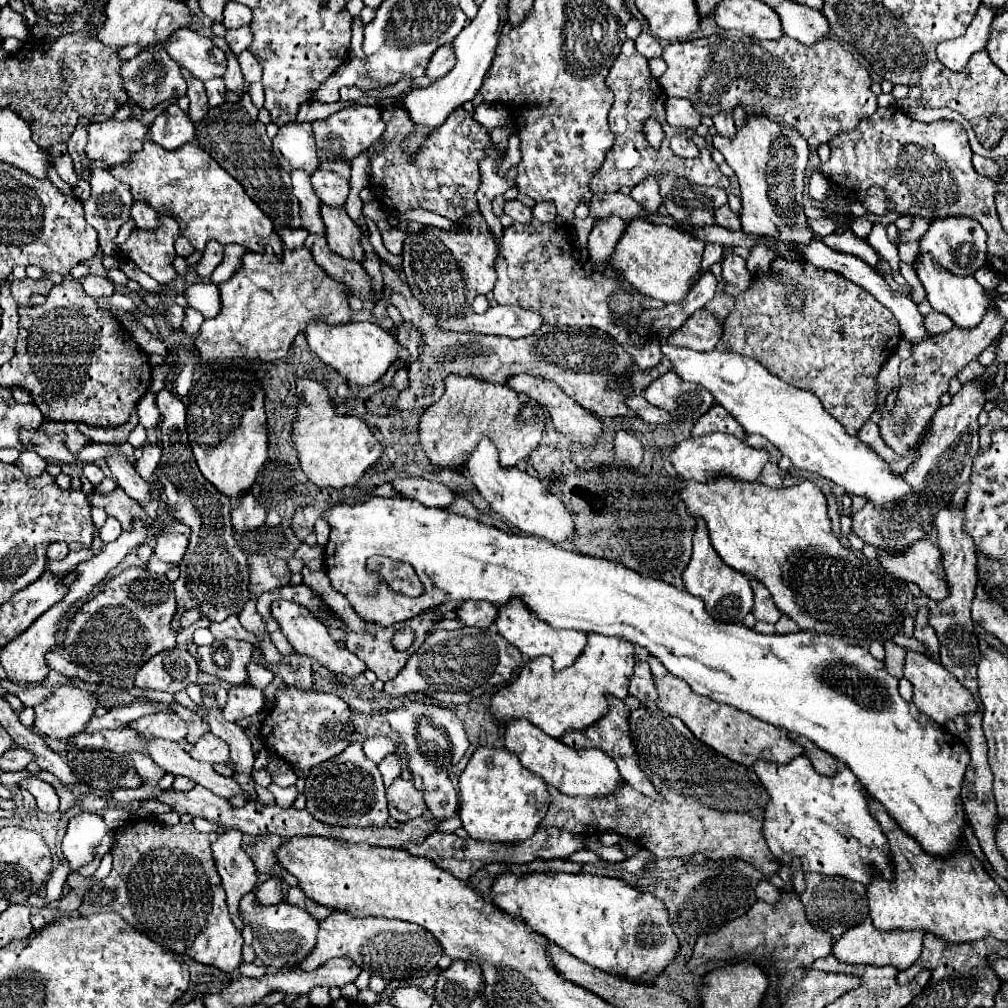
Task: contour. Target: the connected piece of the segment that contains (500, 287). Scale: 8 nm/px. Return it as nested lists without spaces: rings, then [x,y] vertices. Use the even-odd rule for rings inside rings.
[[[533,220],[529,226],[513,224],[505,228],[505,234],[499,242],[497,256],[497,284],[493,288],[497,304],[511,304],[521,308],[541,310],[545,314],[545,322],[549,324],[565,324],[565,326],[593,326],[609,332],[621,346],[629,350],[639,370],[651,370],[661,360],[659,342],[649,340],[643,348],[629,346],[631,326],[637,324],[637,316],[629,320],[629,326],[621,326],[609,312],[607,300],[617,290],[617,282],[607,274],[597,274],[591,270],[583,270],[581,264],[573,260],[573,242],[565,228],[557,228],[555,224],[541,224]]]

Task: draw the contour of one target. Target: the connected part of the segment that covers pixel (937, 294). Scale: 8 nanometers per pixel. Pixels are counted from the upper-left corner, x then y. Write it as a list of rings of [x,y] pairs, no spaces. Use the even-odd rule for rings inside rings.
[[[925,254],[925,258],[921,258],[921,262],[915,262],[913,266],[915,266],[919,280],[923,282],[925,290],[927,290],[927,300],[933,306],[933,310],[949,316],[953,320],[953,324],[959,328],[975,328],[981,322],[981,318],[985,316],[987,308],[995,306],[989,292],[973,276],[957,278],[957,276],[949,274],[945,268],[939,268],[937,264],[929,262],[927,254]]]

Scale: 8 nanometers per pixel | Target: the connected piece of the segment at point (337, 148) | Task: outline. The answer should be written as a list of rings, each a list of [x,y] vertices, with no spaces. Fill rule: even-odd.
[[[347,106],[335,114],[331,114],[325,120],[313,122],[313,134],[317,140],[317,150],[321,162],[351,162],[357,154],[365,152],[369,146],[373,146],[385,132],[385,122],[381,120],[381,110],[377,106]]]

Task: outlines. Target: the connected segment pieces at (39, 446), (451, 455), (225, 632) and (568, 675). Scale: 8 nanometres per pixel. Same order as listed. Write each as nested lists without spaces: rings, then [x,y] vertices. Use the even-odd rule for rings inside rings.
[[[22,429],[19,439],[27,440],[29,450],[35,450],[41,458],[48,462],[59,461],[63,464],[73,464],[73,454],[64,444],[62,435],[47,436],[40,434],[37,429]],[[23,430],[26,430],[23,432]]]
[[[447,376],[445,392],[437,404],[423,410],[419,418],[419,444],[435,470],[463,470],[465,458],[477,448],[481,438],[489,438],[499,452],[501,466],[517,466],[525,460],[541,440],[547,410],[537,406],[529,396],[517,394],[509,386],[487,384],[477,378]]]
[[[229,616],[227,620],[223,620],[223,622],[219,622],[219,624],[217,624],[217,622],[213,622],[213,624],[209,626],[209,630],[213,632],[213,636],[215,636],[217,640],[225,640],[225,638],[245,640],[245,642],[251,642],[251,644],[253,644],[253,648],[259,648],[259,642],[257,642],[255,634],[247,632],[247,630],[239,624],[237,616]]]
[[[587,634],[587,640],[589,642],[585,646],[585,652],[577,658],[577,662],[573,666],[569,666],[565,670],[555,672],[551,668],[551,664],[553,664],[551,658],[539,656],[535,660],[529,660],[523,666],[523,670],[515,682],[511,682],[509,686],[505,686],[497,694],[493,694],[489,712],[495,718],[495,722],[503,722],[501,726],[505,726],[505,722],[509,722],[509,720],[525,718],[531,724],[535,724],[537,728],[541,728],[543,732],[547,732],[551,738],[561,740],[567,732],[571,732],[571,730],[581,732],[581,730],[593,726],[599,718],[603,718],[609,710],[607,696],[615,696],[615,698],[625,700],[629,696],[627,688],[629,688],[629,680],[633,676],[633,666],[635,666],[633,644],[625,642],[623,638],[611,638],[611,636],[601,636],[601,634]]]

